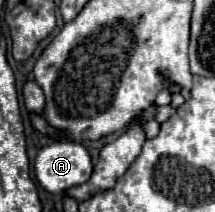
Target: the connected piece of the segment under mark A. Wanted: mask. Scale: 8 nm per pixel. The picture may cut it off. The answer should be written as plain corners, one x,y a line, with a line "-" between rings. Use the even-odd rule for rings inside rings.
58,140
36,154
34,174
44,190
66,192
90,178
92,160
82,144

